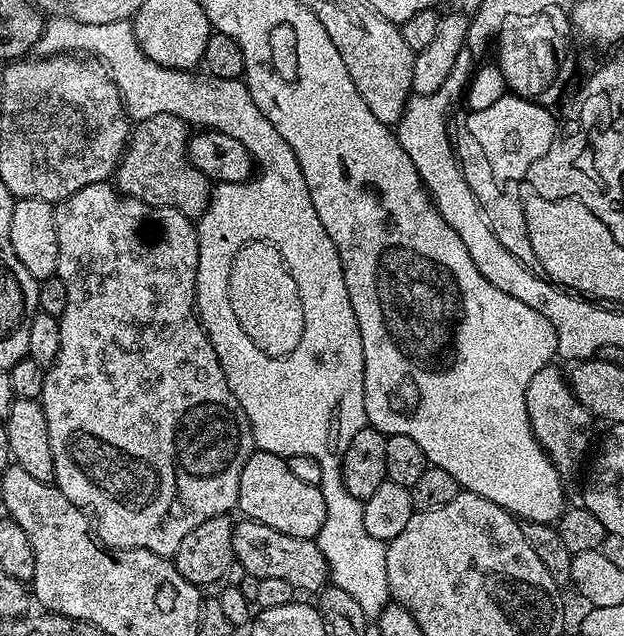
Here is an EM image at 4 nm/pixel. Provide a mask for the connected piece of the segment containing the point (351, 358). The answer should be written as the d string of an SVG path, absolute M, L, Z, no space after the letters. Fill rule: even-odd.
M50 16L46 20L45 30L39 39L36 52L43 57L88 55L90 58L96 59L104 66L109 76L113 78L113 82L116 83L125 104L125 112L134 122L146 121L151 115L159 115L160 113L175 115L179 119L183 119L186 125L190 127L200 127L202 130L218 129L223 135L231 135L231 139L239 139L239 143L243 143L243 147L247 147L247 151L253 157L255 166L253 176L249 180L239 183L218 184L212 190L207 211L196 222L197 242L199 243L199 267L195 271L197 318L201 320L201 325L205 328L205 334L211 343L211 347L215 347L215 355L223 367L223 375L227 379L227 387L231 387L231 395L235 395L235 399L239 399L239 407L243 407L243 415L247 415L247 419L251 423L254 446L262 453L274 453L286 459L295 455L307 455L311 459L315 459L315 463L319 463L319 471L323 471L323 479L319 488L325 504L325 518L323 519L323 527L315 538L317 546L319 551L323 551L323 559L329 565L332 584L343 591L347 591L347 595L351 595L351 599L355 599L355 603L359 603L359 607L363 607L363 611L370 619L376 619L391 601L389 584L387 583L386 542L367 535L367 531L363 527L365 506L362 501L355 499L355 495L351 495L351 491L347 491L347 487L343 487L343 479L341 478L343 451L347 451L347 443L351 443L351 439L355 439L355 434L360 429L366 428L367 425L365 420L365 392L363 391L363 375L365 374L363 339L359 331L359 323L355 319L355 310L351 307L351 295L347 295L347 283L343 283L343 267L339 259L339 251L335 251L335 243L331 243L331 235L327 235L323 223L319 223L319 215L315 215L315 203L311 203L311 195L307 191L307 179L303 179L303 171L299 167L299 159L295 159L295 151L291 151L291 147L287 147L287 139L283 139L283 135L279 135L279 131L275 131L275 127L271 127L267 115L263 115L263 111L259 111L259 107L255 107L255 99L251 99L251 91L246 87L244 80L218 81L208 75L196 77L198 74L193 71L168 69L162 65L157 65L151 59L147 59L147 55L143 55L139 43L135 39L132 20L94 24L79 23L65 17Z

